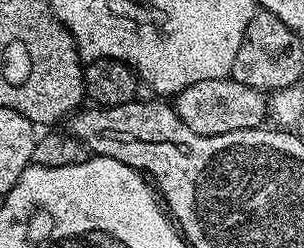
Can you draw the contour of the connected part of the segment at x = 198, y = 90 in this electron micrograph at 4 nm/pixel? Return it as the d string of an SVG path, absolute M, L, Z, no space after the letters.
M229 76L197 80L197 84L189 84L189 88L174 95L173 105L177 116L181 116L187 127L197 132L197 136L221 136L225 132L258 130L269 114L269 98L264 91L249 88L247 84L237 84L237 80Z

